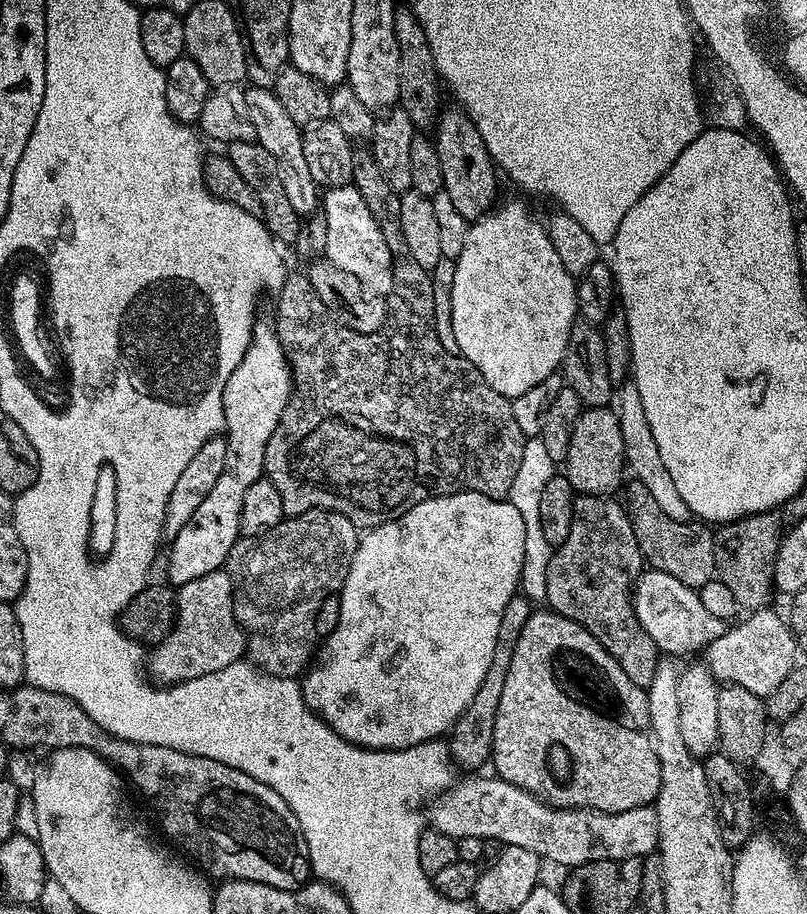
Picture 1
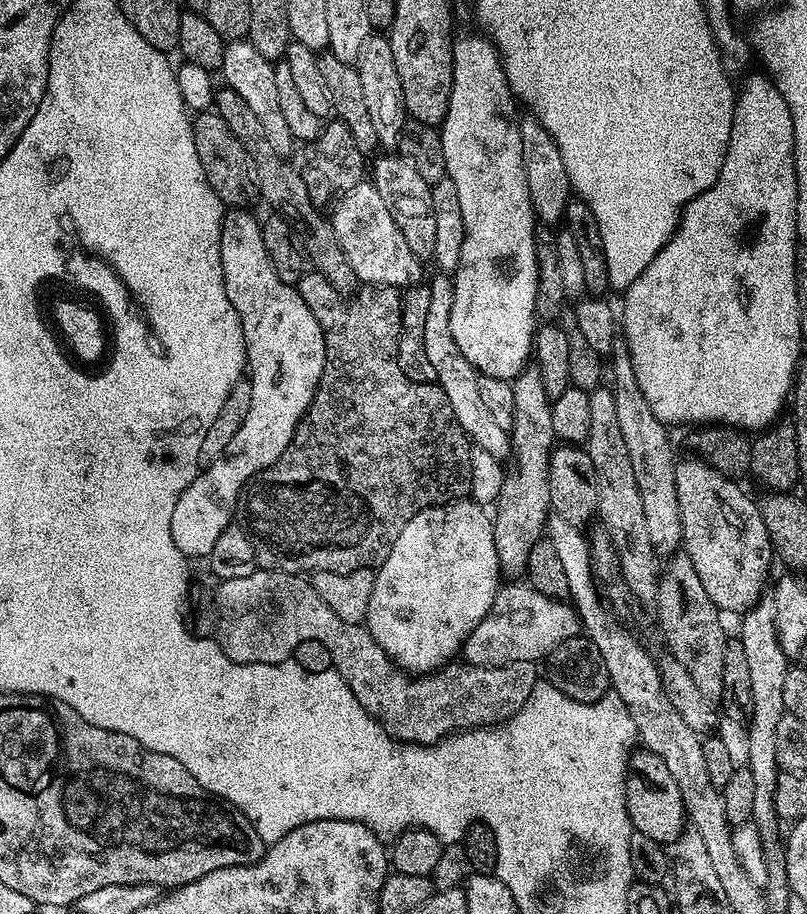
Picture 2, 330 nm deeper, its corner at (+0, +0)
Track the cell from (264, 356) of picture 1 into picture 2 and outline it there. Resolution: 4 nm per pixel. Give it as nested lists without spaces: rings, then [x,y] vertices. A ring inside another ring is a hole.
[[[228,210],[220,226],[220,257],[222,258],[222,274],[226,294],[238,310],[244,345],[246,346],[246,372],[252,381],[250,390],[250,410],[246,414],[246,422],[238,426],[238,434],[230,438],[230,446],[222,450],[222,454],[211,464],[201,467],[194,482],[182,490],[178,503],[174,506],[174,515],[170,518],[170,534],[174,538],[174,546],[186,558],[200,556],[206,558],[210,550],[214,550],[214,542],[218,542],[222,530],[233,523],[237,515],[236,501],[245,484],[271,464],[290,446],[300,419],[308,413],[310,402],[314,398],[317,386],[320,385],[326,346],[322,326],[318,326],[318,318],[310,314],[310,306],[302,302],[299,291],[293,285],[282,282],[266,254],[266,242],[262,242],[262,224],[248,213],[248,210]]]

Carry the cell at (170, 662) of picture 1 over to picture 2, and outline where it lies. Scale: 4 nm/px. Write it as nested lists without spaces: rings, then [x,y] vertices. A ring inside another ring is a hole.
[[[257,570],[246,574],[246,578],[230,578],[229,580],[221,580],[215,585],[214,599],[216,601],[216,629],[215,639],[218,641],[222,651],[239,664],[277,664],[291,657],[292,651],[298,646],[302,646],[302,642],[322,642],[326,646],[326,650],[330,650],[330,658],[332,659],[332,668],[338,674],[342,674],[342,678],[350,686],[350,690],[354,690],[354,698],[358,698],[358,702],[369,712],[376,720],[377,724],[384,727],[385,732],[396,742],[411,742],[414,744],[427,744],[434,746],[436,743],[446,736],[451,736],[453,732],[461,730],[471,730],[474,728],[483,728],[485,726],[495,726],[505,720],[509,720],[518,709],[530,698],[530,694],[536,688],[538,677],[536,677],[535,663],[527,664],[526,662],[514,662],[506,666],[498,666],[497,668],[476,668],[473,664],[467,662],[449,663],[447,666],[427,674],[409,674],[404,669],[394,664],[386,650],[382,650],[382,646],[378,646],[378,642],[374,642],[374,638],[368,633],[364,624],[351,624],[350,622],[342,622],[342,618],[338,618],[338,614],[334,614],[334,610],[330,610],[330,606],[326,606],[326,602],[322,602],[322,598],[312,587],[307,579],[303,580],[303,575],[295,572],[266,572]]]

